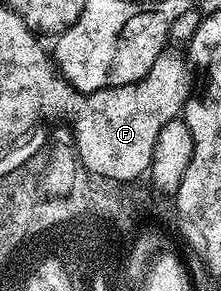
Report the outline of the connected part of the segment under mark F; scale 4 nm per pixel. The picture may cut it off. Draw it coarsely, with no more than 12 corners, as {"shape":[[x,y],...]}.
{"shape":[[164,52],[139,94],[79,104],[69,126],[88,172],[129,184],[190,96]]}

